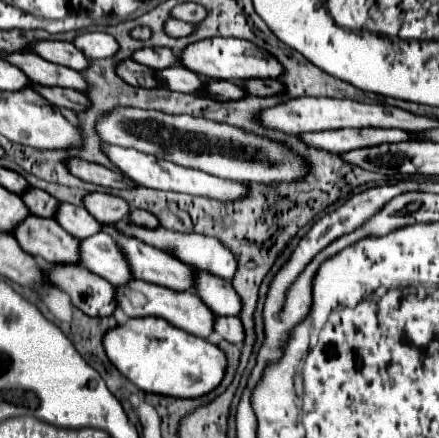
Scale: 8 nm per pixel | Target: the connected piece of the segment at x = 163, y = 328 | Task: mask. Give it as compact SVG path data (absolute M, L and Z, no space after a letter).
M157 316L129 318L125 326L109 330L103 336L103 344L117 370L143 392L199 398L215 390L227 370L227 356L219 346L183 332L181 328L173 328L173 324Z

